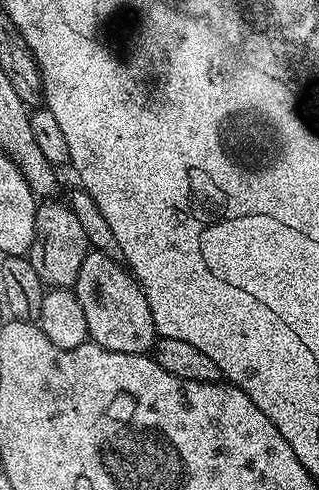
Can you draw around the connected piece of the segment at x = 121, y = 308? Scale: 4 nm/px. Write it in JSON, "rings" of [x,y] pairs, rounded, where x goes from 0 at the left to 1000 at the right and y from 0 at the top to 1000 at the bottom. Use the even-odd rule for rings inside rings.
{"rings":[[[279,512],[266,520],[266,537],[254,537],[254,553],[241,553],[241,569],[229,584],[235,606],[254,618],[254,635],[266,635],[276,690],[295,702],[370,720],[470,722],[492,694],[480,643],[467,635],[467,610],[455,610],[455,594],[433,573],[411,563],[411,551],[364,527],[307,512]]]}

